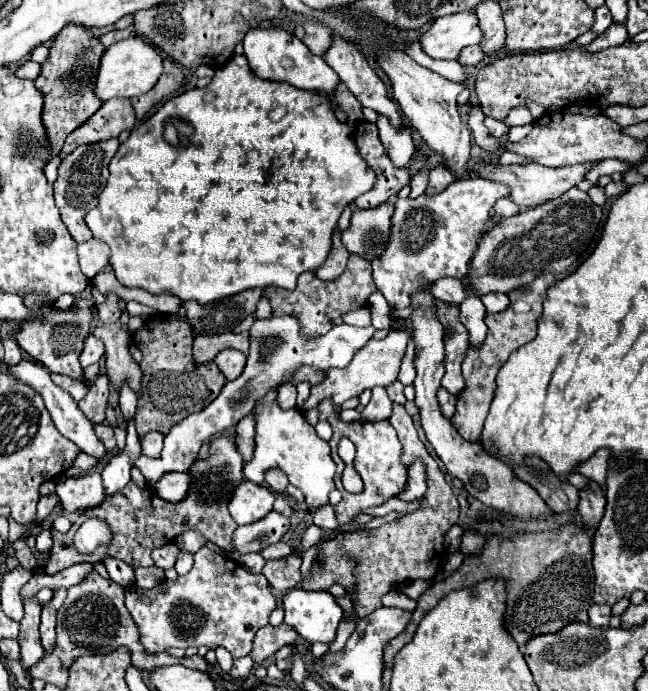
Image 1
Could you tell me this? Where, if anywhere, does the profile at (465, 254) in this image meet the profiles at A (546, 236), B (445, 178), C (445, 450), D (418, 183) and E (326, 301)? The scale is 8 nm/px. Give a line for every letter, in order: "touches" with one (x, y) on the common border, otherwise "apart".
A: touches (474, 252)
B: touches (443, 189)
C: touches (417, 294)
D: touches (418, 196)
E: touches (372, 276)

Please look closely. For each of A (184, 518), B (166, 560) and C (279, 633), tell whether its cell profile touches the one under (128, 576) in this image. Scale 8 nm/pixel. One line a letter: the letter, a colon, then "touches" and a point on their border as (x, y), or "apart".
A: touches (119, 560)
B: apart
C: apart

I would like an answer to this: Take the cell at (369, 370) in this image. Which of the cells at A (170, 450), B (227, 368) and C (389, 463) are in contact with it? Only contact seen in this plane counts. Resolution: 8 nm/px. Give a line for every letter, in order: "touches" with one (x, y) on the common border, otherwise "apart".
A: touches (351, 359)
B: apart
C: touches (324, 400)

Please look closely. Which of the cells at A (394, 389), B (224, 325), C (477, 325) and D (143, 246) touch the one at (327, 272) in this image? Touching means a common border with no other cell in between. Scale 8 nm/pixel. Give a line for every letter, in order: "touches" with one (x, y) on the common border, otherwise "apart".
A: apart
B: apart
C: apart
D: touches (328, 252)

